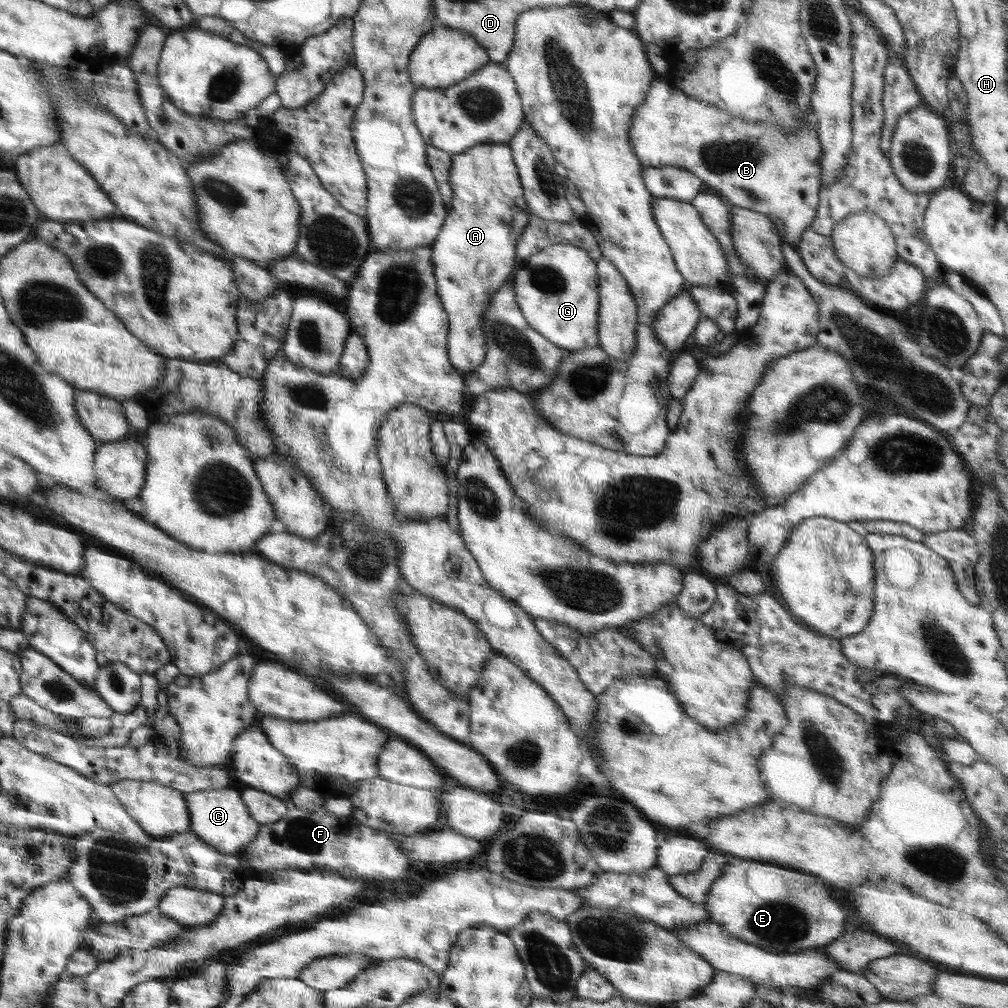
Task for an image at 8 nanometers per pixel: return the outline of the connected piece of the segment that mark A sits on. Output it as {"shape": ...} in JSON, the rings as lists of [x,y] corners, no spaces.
{"shape":[[[484,142],[469,148],[466,152],[452,155],[449,183],[453,192],[452,204],[447,210],[444,225],[430,247],[436,288],[449,323],[449,360],[460,375],[466,376],[484,363],[489,352],[482,327],[485,309],[491,306],[494,292],[498,292],[500,286],[511,283],[515,270],[521,263],[516,256],[516,244],[524,228],[528,226],[532,214],[523,196],[511,148],[506,143]]]}

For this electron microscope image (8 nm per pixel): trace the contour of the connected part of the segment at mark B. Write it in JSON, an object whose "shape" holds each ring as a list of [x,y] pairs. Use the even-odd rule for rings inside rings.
{"shape":[[[654,76],[649,96],[632,116],[630,145],[634,147],[642,166],[680,167],[693,172],[733,206],[766,215],[776,225],[782,240],[796,246],[802,233],[814,220],[820,200],[822,145],[818,141],[817,116],[810,112],[802,123],[798,123],[794,133],[788,132],[790,129],[782,129],[780,125],[746,121],[731,115],[714,105],[688,97],[673,83],[660,81]]]}

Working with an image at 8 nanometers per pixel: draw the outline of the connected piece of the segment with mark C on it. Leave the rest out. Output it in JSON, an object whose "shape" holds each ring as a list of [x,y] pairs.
{"shape":[[[235,789],[184,793],[184,797],[189,805],[191,819],[191,828],[188,831],[223,854],[239,854],[255,840],[254,838],[260,832],[261,825],[250,817],[241,793]]]}

